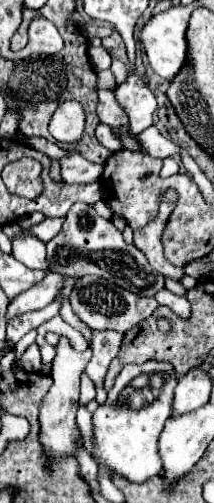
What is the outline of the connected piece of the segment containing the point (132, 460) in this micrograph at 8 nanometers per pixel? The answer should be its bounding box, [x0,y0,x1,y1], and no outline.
[93,361,177,483]

